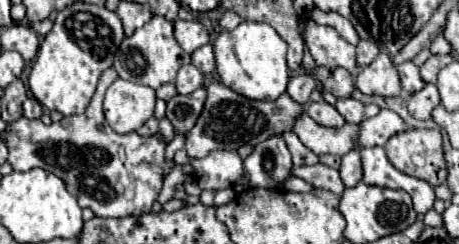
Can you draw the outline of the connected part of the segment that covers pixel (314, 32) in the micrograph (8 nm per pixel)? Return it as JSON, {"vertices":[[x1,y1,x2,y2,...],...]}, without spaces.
{"vertices":[[311,17,305,21,305,31,303,31,305,43,319,67,327,69,337,69,343,67,351,75,359,73,357,65,357,47,347,43,333,27,329,25,317,25]]}

